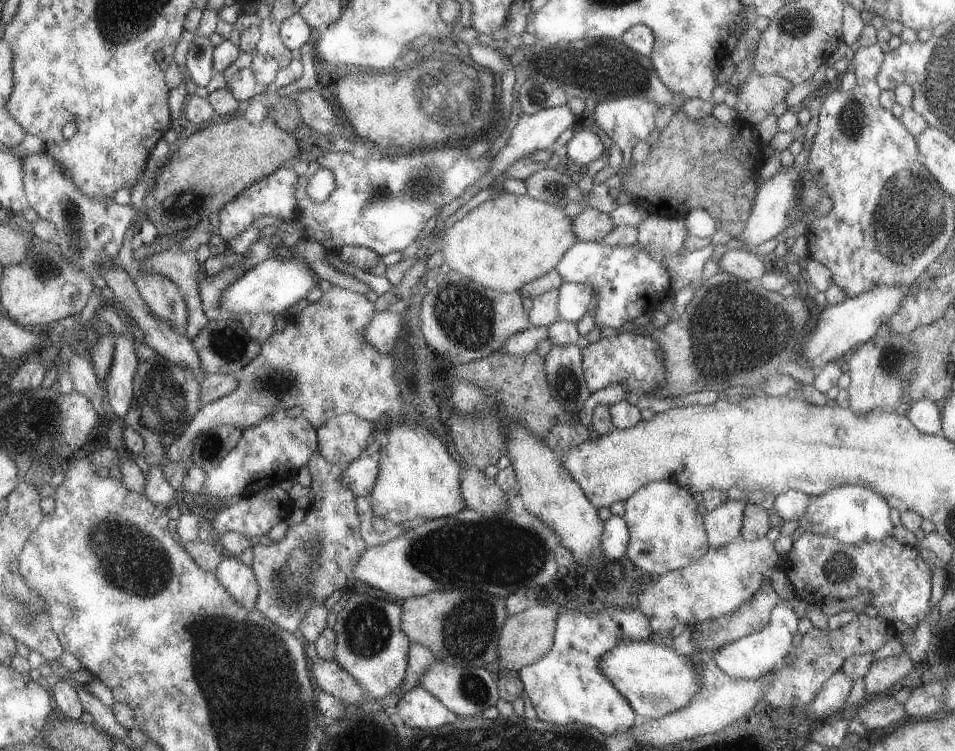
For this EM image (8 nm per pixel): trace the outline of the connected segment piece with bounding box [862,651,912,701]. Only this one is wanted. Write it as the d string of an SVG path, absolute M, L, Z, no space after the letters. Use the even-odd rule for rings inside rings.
M905 651L897 656L889 656L873 661L869 670L862 676L865 686L865 699L884 694L891 686L904 678L911 671L911 660Z

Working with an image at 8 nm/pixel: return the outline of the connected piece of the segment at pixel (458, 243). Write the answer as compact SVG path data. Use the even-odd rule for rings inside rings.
M503 193L495 195L480 203L456 222L451 228L440 230L437 237L439 252L443 253L444 263L450 269L457 268L457 272L469 276L475 284L493 289L495 292L510 293L518 291L524 284L529 283L557 266L558 260L565 254L567 248L581 241L600 241L605 234L609 234L614 226L607 213L585 207L573 219L567 218L563 208L551 206L539 200L531 200L529 196Z

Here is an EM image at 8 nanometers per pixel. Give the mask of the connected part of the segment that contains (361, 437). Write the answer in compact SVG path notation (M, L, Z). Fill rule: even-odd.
M357 414L334 416L318 429L319 452L329 462L347 467L367 450L373 428L373 422Z

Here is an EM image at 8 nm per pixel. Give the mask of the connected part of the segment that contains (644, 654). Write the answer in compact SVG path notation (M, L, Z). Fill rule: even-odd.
M650 640L628 641L613 646L613 650L605 652L597 660L597 666L611 686L629 703L634 714L650 720L667 716L689 704L691 696L699 692L703 682L689 664L689 656L678 655L665 643L654 644Z

